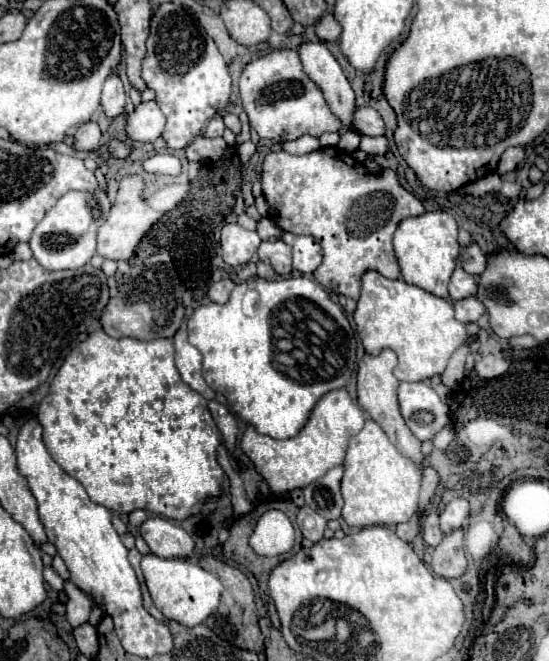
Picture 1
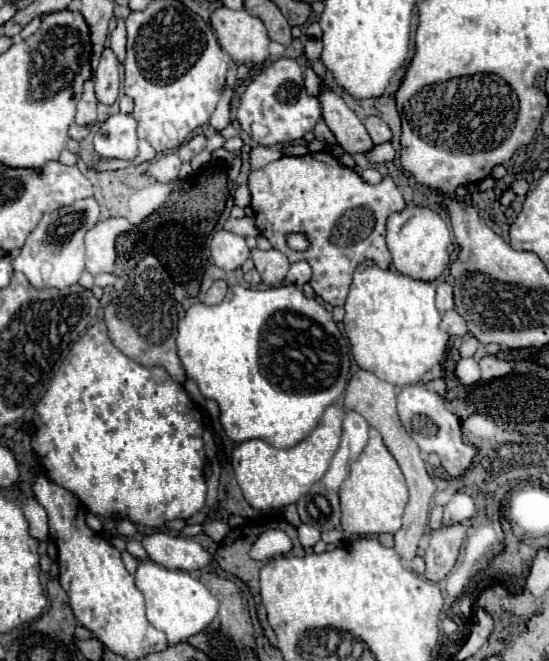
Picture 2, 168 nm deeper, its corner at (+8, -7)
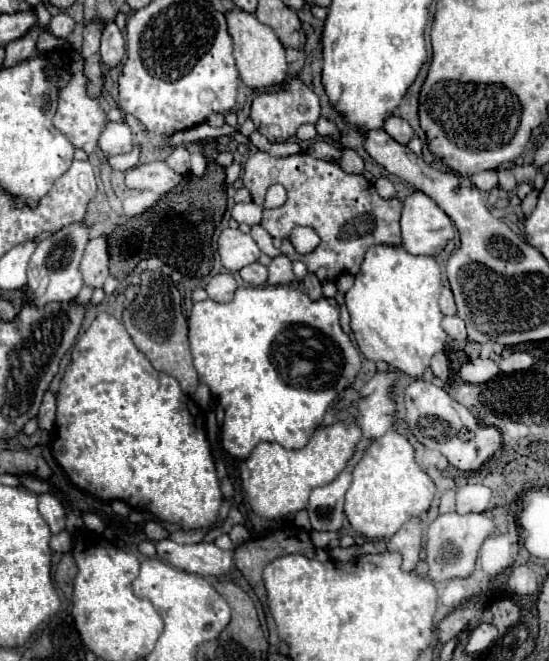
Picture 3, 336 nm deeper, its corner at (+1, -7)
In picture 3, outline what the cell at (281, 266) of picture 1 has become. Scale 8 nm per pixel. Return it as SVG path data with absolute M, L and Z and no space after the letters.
M277 256L269 264L269 284L289 284L295 280L295 274L291 270L291 260L287 256Z

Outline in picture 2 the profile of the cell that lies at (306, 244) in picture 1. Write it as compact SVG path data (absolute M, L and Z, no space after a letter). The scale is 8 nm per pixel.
M294 262L288 270L288 276L286 276L286 282L290 284L296 284L296 286L304 286L312 276L312 268L308 262Z

